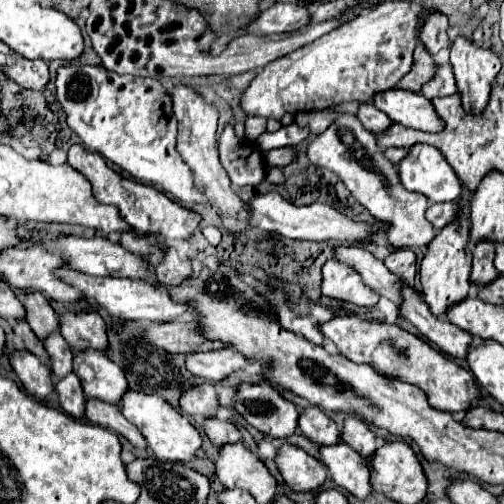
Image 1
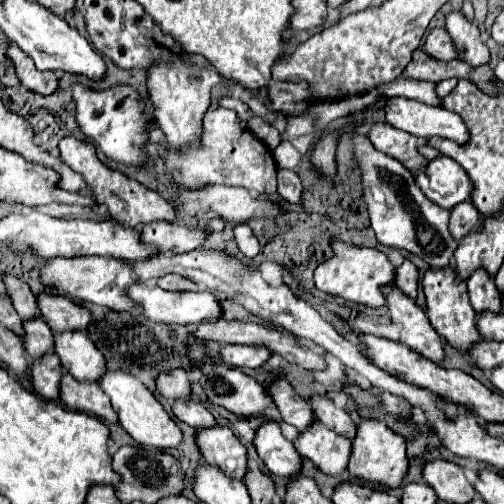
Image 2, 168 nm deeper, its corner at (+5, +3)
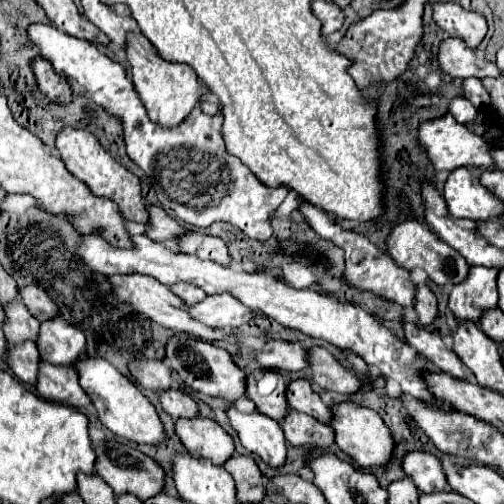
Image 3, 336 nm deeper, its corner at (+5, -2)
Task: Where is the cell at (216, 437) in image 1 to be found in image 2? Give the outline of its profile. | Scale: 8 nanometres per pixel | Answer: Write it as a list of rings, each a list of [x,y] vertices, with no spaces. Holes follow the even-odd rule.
[[[177,400],[173,402],[173,414],[177,416],[177,420],[193,426],[193,428],[203,428],[203,426],[213,426],[215,420],[211,416],[211,412],[193,400]]]

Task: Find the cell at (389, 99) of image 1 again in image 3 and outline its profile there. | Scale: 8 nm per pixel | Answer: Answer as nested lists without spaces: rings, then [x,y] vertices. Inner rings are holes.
[[[453,115],[437,117],[437,121],[421,121],[421,129],[417,135],[417,141],[421,149],[427,153],[431,165],[439,171],[453,171],[457,167],[467,167],[467,165],[479,165],[483,169],[493,169],[493,159],[489,155],[489,145],[483,137],[471,133],[465,125],[457,123]]]

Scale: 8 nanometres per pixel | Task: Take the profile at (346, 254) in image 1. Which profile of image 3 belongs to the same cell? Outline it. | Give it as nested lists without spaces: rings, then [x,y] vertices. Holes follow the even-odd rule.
[[[403,315],[401,319],[403,323],[403,331],[405,331],[405,339],[409,341],[409,345],[419,353],[423,355],[425,359],[429,359],[435,367],[439,367],[441,371],[453,375],[453,377],[459,377],[463,379],[465,373],[461,369],[461,361],[459,357],[449,349],[445,347],[445,343],[441,341],[441,337],[437,333],[429,333],[429,331],[423,331],[417,323],[411,323],[407,321],[407,317]]]

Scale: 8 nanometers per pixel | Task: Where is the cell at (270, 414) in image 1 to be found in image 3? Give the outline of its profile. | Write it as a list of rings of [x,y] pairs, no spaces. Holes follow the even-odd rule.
[[[179,333],[167,341],[167,363],[173,371],[179,373],[185,385],[195,391],[201,391],[211,397],[221,397],[227,403],[235,403],[239,397],[245,395],[245,373],[233,363],[231,355],[223,347]]]

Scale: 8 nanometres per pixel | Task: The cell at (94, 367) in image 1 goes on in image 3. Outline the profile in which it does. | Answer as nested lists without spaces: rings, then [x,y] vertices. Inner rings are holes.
[[[59,317],[53,321],[41,323],[37,347],[39,347],[43,361],[49,361],[53,365],[71,367],[75,365],[75,361],[87,355],[85,335]]]

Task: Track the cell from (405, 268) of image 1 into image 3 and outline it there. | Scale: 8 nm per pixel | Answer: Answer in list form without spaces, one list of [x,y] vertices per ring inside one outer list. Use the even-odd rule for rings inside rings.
[[[425,283],[415,285],[415,289],[417,289],[417,293],[415,293],[415,311],[417,311],[419,323],[429,325],[437,315],[437,299]]]

